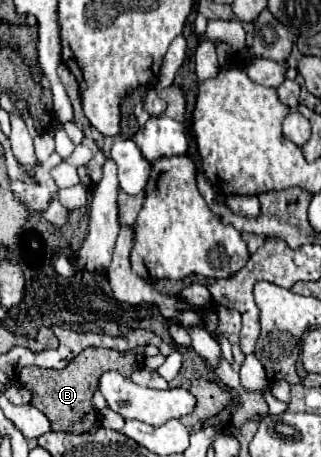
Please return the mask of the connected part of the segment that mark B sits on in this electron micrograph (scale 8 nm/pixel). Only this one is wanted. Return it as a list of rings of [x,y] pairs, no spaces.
[[[87,348],[63,370],[47,370],[39,366],[25,366],[19,372],[19,384],[27,390],[33,390],[35,400],[31,402],[37,410],[41,410],[55,432],[71,432],[71,434],[85,434],[91,432],[97,424],[97,410],[91,404],[91,396],[97,390],[97,378],[107,370],[117,370],[123,376],[131,376],[135,370],[143,368],[145,356],[141,348],[129,352],[117,352],[109,348]]]

